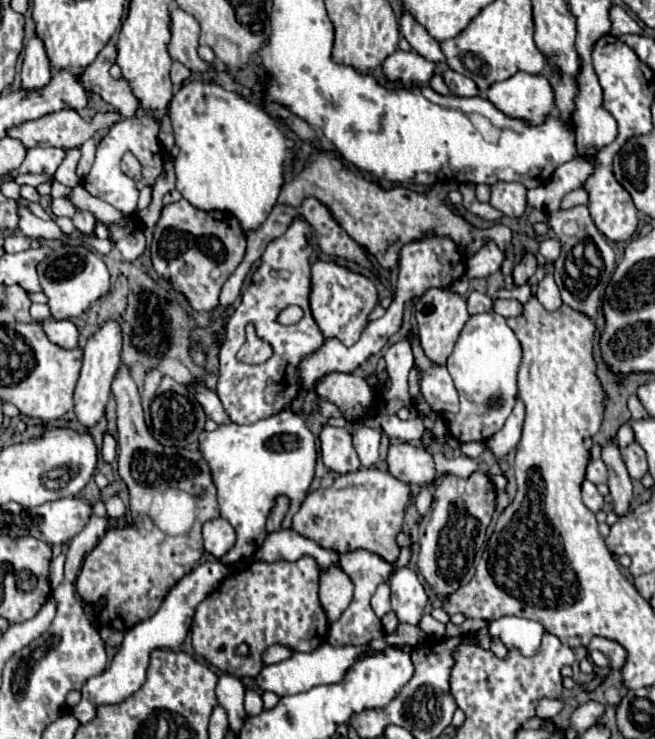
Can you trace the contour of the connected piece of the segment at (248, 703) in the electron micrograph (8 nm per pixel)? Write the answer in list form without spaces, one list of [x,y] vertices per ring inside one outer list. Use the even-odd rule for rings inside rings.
[[[250,690],[246,692],[246,698],[244,698],[244,708],[246,708],[246,714],[248,716],[256,716],[262,712],[262,698],[256,690]]]

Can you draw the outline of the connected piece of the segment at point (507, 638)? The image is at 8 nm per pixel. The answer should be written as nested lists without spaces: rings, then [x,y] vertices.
[[[506,616],[500,620],[494,620],[488,628],[490,636],[502,638],[506,648],[516,646],[524,656],[536,654],[540,646],[540,638],[544,634],[544,628],[540,622],[528,620],[528,618],[516,618],[516,616]]]

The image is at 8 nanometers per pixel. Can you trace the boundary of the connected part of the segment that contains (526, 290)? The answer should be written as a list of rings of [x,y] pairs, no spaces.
[[[518,286],[516,290],[501,288],[495,293],[495,298],[516,299],[524,304],[528,302],[528,298],[532,298],[532,292],[530,292],[530,286]]]

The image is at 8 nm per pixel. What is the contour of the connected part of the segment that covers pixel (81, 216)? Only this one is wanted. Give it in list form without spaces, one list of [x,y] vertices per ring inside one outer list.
[[[80,210],[74,214],[72,222],[84,234],[92,234],[94,232],[94,226],[96,226],[96,218],[90,212],[80,212]]]

